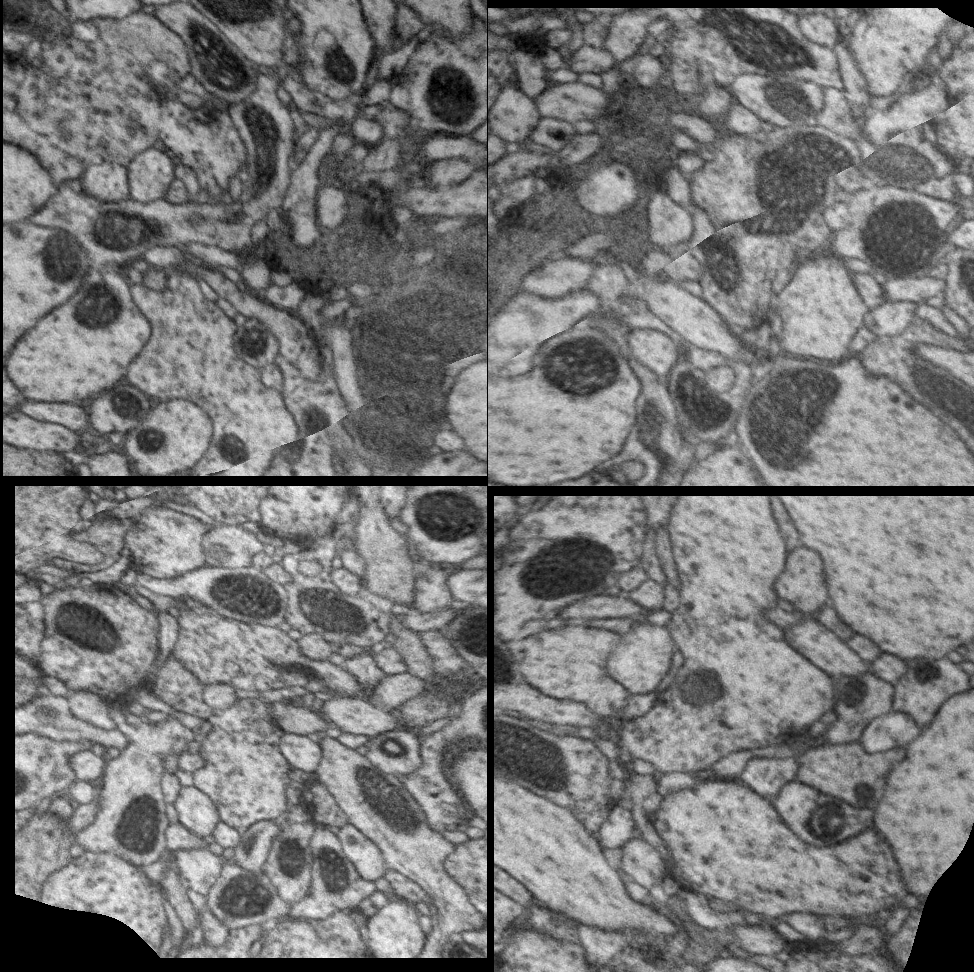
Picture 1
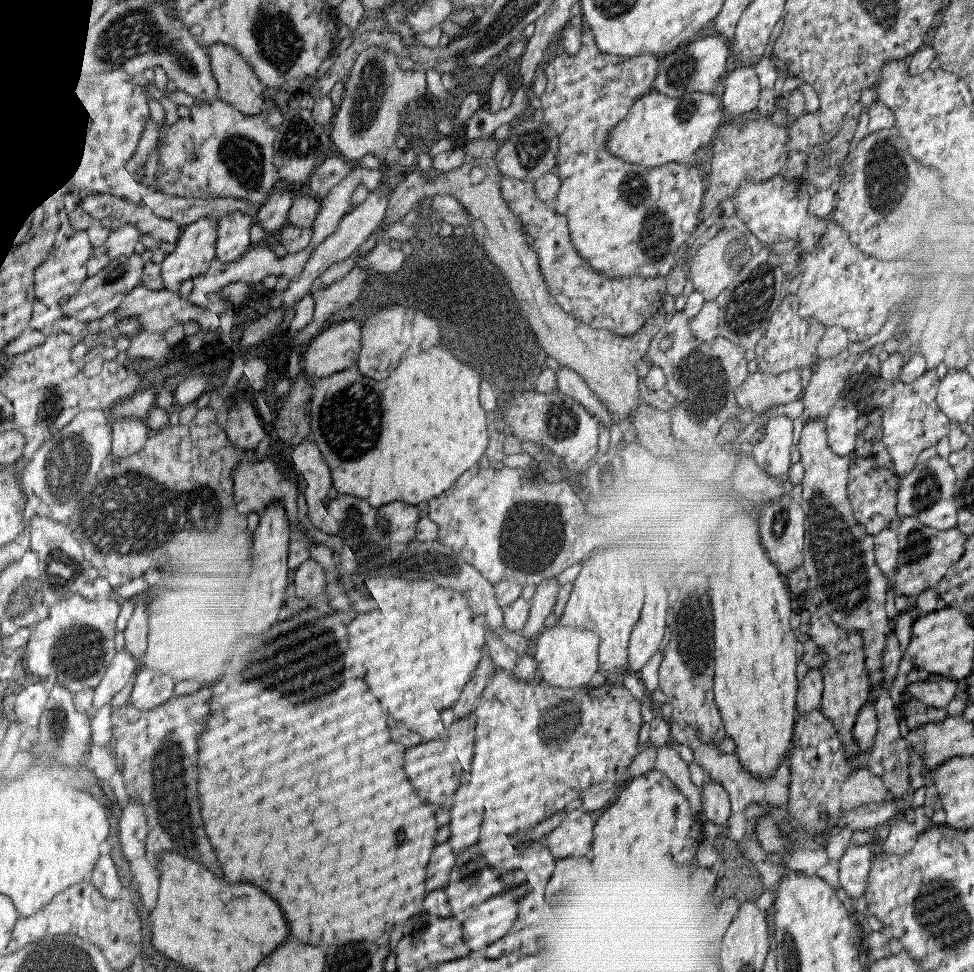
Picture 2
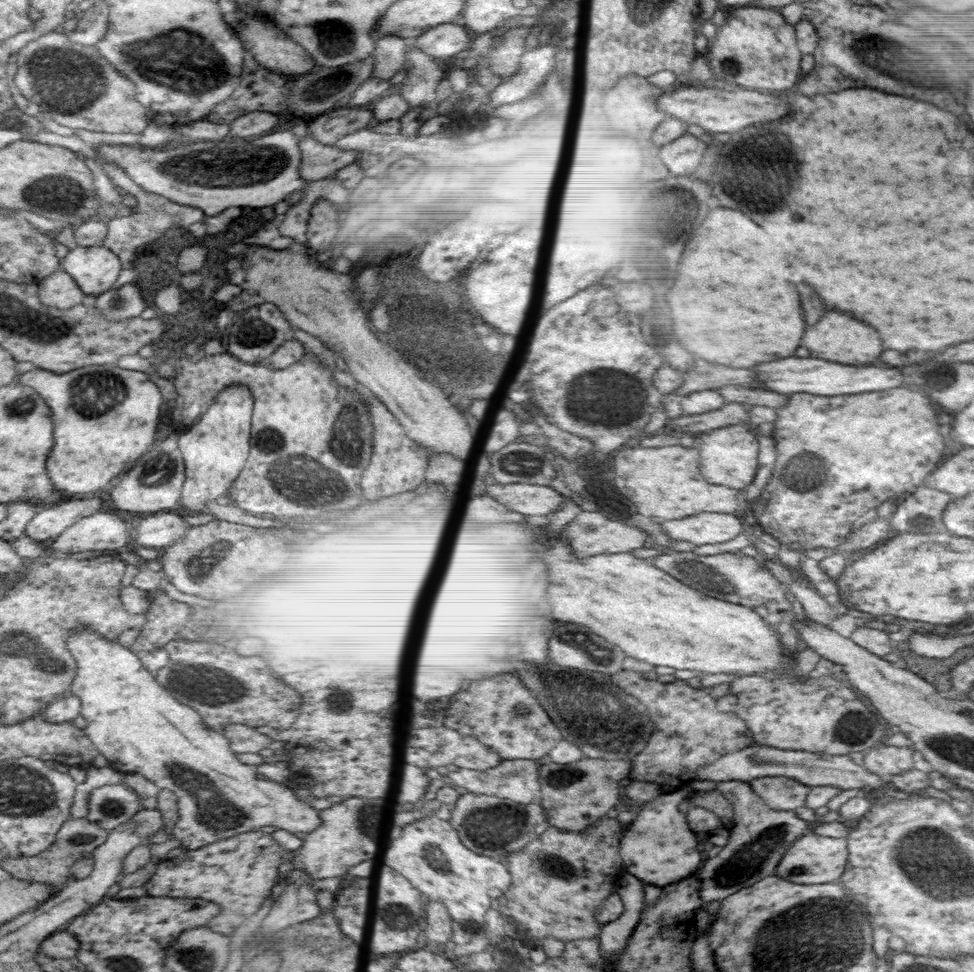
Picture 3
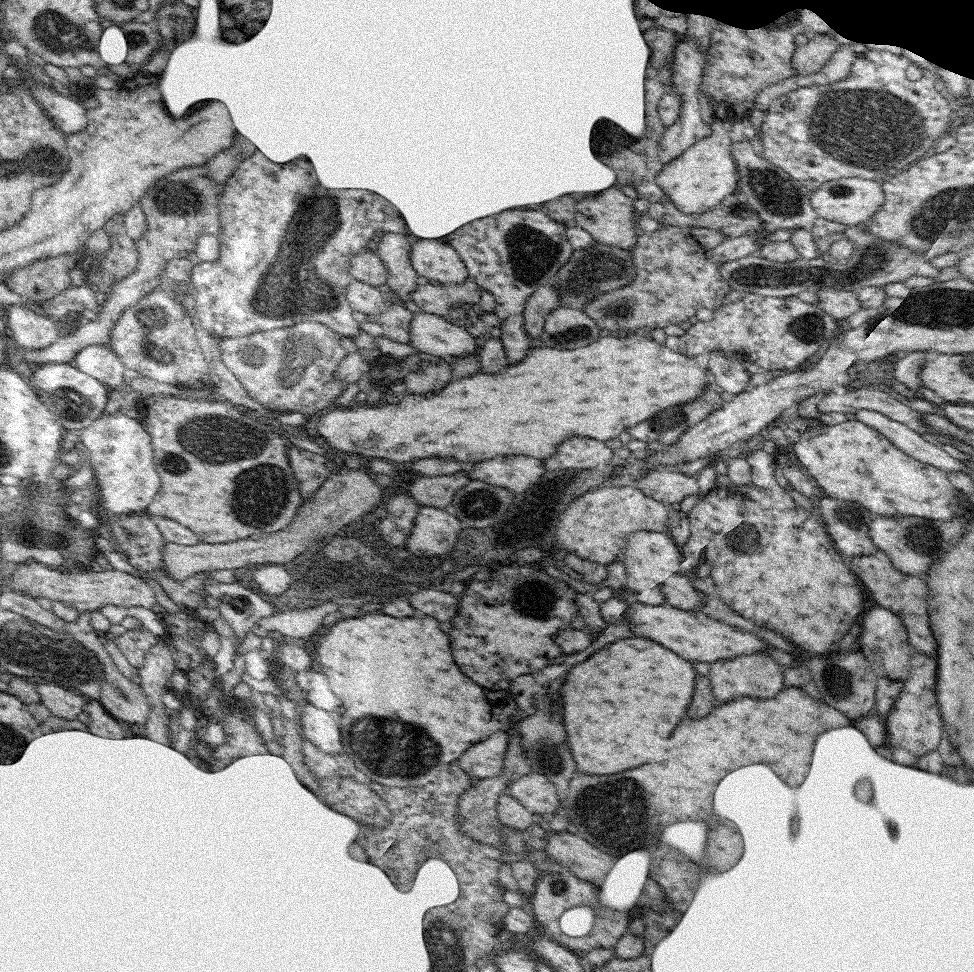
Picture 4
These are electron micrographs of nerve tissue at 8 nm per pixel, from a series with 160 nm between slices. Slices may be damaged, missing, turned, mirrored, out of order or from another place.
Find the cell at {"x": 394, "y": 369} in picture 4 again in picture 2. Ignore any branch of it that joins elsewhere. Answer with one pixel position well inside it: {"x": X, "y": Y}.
{"x": 702, "y": 376}

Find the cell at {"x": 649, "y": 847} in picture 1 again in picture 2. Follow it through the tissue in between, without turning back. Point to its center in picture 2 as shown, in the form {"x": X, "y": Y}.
{"x": 715, "y": 799}

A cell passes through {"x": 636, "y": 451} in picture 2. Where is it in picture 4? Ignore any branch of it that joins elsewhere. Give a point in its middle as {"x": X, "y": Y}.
{"x": 517, "y": 472}

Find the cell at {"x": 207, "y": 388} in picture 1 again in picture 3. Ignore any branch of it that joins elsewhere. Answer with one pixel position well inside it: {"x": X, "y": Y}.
{"x": 305, "y": 439}

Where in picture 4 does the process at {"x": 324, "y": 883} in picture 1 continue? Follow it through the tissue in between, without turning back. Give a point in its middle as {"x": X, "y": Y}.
{"x": 610, "y": 216}

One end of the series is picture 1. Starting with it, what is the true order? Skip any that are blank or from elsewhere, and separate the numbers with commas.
1, 2, 3, 4

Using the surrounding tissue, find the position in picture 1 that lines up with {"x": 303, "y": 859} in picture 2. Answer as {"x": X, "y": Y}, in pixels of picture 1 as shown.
{"x": 944, "y": 541}

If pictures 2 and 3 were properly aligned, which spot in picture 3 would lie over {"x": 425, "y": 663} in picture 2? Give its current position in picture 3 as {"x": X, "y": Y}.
{"x": 761, "y": 320}

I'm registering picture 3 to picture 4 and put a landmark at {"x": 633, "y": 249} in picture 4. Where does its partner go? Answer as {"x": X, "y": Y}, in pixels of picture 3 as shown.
{"x": 625, "y": 757}

